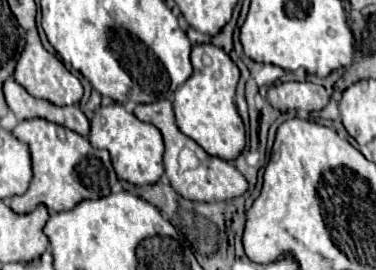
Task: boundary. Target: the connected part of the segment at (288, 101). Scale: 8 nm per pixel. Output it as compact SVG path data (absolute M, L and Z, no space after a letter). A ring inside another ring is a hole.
M284 82L270 86L266 100L280 112L288 112L288 110L314 112L314 110L322 110L328 104L330 96L320 84Z

